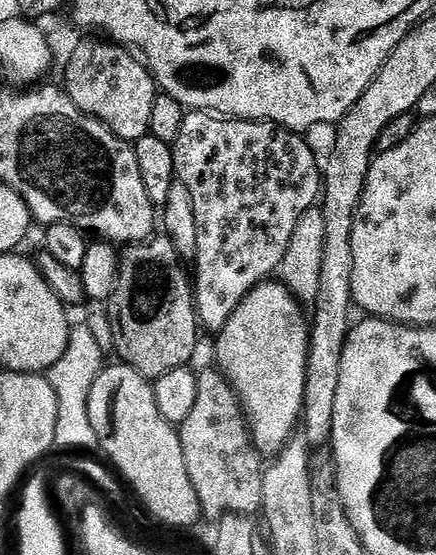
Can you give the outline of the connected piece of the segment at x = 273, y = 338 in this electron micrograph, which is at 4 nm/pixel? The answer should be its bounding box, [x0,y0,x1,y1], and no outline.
[215,283,311,458]

